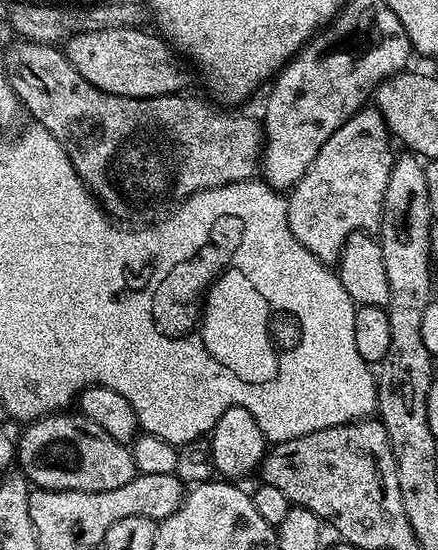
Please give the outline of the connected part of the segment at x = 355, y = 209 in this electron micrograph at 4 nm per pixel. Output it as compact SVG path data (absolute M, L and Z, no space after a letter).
M363 107L328 138L328 143L320 147L320 155L312 159L308 171L304 171L302 178L289 190L288 227L316 259L337 262L344 243L353 233L374 231L381 226L384 191L395 158L395 154L390 153L390 141L392 134L377 108Z

